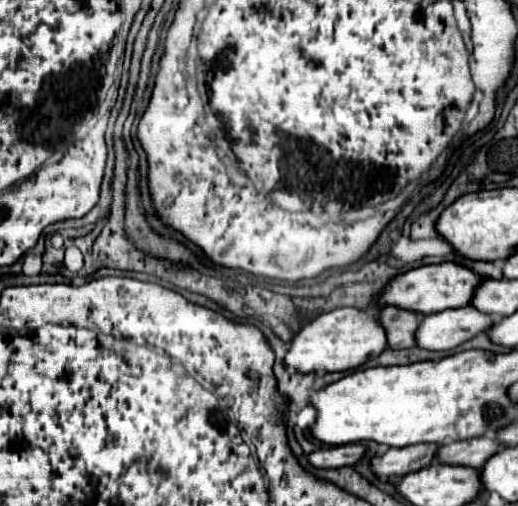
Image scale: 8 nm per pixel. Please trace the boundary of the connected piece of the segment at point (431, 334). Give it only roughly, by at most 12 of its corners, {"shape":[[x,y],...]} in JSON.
{"shape":[[471,305],[431,313],[417,347],[449,351],[485,333],[491,315]]}

